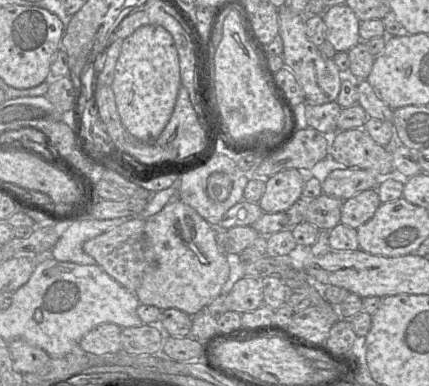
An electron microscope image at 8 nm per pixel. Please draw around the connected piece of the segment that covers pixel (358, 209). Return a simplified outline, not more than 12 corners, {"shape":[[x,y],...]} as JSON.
{"shape":[[375,188],[343,201],[340,223],[357,229],[380,204]]}

